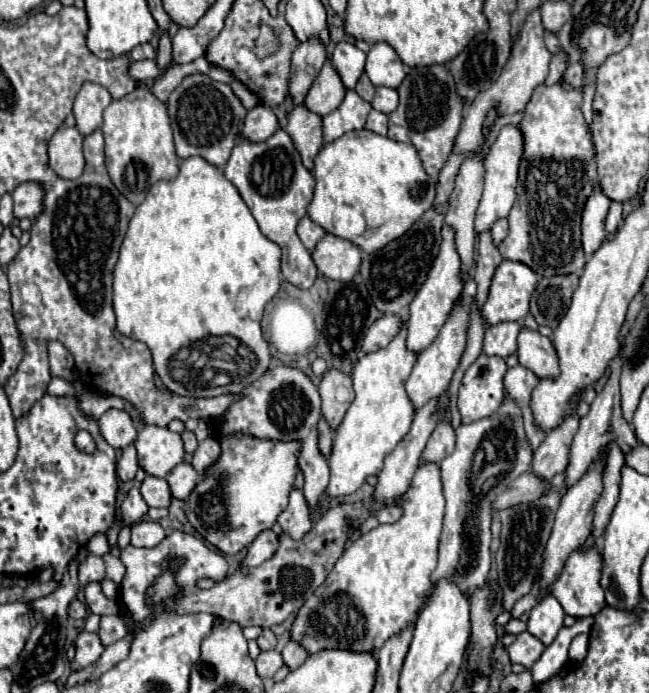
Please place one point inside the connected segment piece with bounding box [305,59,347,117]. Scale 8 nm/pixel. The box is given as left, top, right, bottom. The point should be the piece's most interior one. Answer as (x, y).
(327, 91)

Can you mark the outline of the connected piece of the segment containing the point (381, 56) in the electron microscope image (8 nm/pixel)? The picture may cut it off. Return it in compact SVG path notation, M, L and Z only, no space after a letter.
M383 41L375 43L367 53L365 73L375 87L383 85L383 87L397 89L397 85L401 85L401 81L405 79L405 67L401 59L397 57L395 49Z

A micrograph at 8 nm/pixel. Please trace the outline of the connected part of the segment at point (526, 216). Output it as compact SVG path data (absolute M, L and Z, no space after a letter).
M561 83L539 85L525 107L523 119L519 121L519 129L523 133L523 157L519 167L517 201L507 217L509 235L499 245L499 253L503 255L503 259L527 265L539 277L569 275L585 267L585 253L581 247L581 215L585 201L589 199L593 187L597 185L597 171L595 171L595 149L591 141L591 131L583 119L581 103L583 103L581 89L565 91Z

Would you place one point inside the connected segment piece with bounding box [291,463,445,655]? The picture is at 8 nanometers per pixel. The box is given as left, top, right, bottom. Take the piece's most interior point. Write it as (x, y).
(376, 589)

